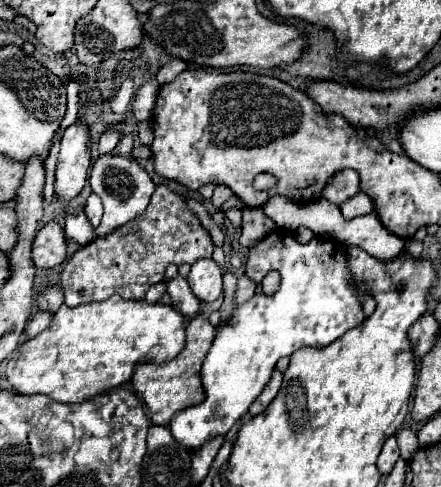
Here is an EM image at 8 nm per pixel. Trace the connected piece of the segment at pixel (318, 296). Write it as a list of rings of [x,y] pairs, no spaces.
[[[280,228],[272,230],[250,248],[248,262],[246,262],[246,276],[252,282],[260,284],[270,270],[280,272],[280,288],[272,296],[254,294],[248,302],[236,306],[230,320],[218,328],[214,344],[202,366],[202,384],[206,390],[206,400],[198,406],[176,412],[170,420],[172,436],[186,448],[198,448],[200,444],[204,444],[206,440],[212,440],[214,436],[220,436],[220,434],[224,436],[234,426],[234,422],[238,422],[248,412],[250,404],[260,396],[260,392],[264,390],[264,386],[268,384],[274,372],[276,362],[282,356],[290,356],[304,346],[324,348],[332,344],[336,338],[340,338],[342,334],[346,334],[348,330],[360,326],[366,318],[362,312],[362,296],[372,296],[372,288],[368,288],[368,284],[360,282],[350,272],[348,252],[340,242],[314,236],[310,242],[302,244],[298,242],[294,232],[280,230]]]

